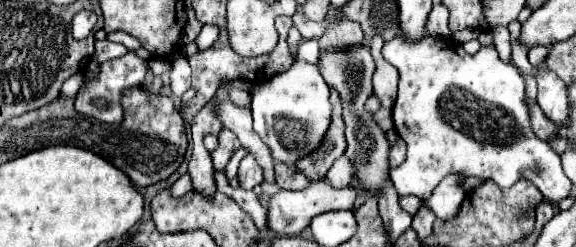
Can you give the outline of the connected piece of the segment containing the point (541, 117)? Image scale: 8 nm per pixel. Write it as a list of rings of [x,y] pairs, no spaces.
[[[529,102],[529,112],[531,112],[531,124],[535,128],[535,134],[541,138],[541,140],[549,140],[551,134],[555,134],[555,124],[551,124],[551,120],[545,118],[545,114],[541,112],[541,108],[533,102]]]

